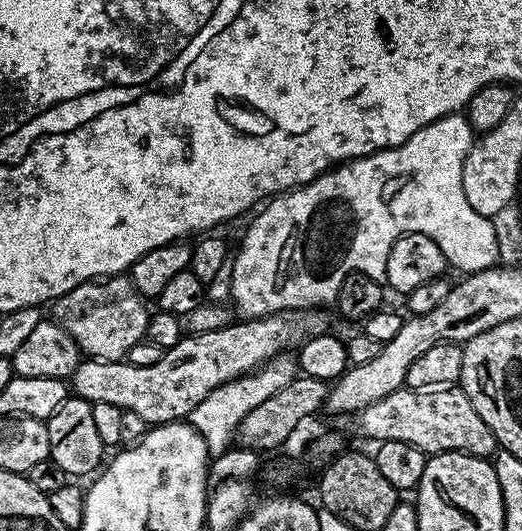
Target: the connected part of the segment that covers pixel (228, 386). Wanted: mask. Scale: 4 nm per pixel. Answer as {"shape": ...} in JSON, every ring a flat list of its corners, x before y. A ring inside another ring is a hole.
{"shape":[[275,356,261,368,243,377,235,378,232,382,225,382,223,386,213,390,207,398,200,400,196,408,192,408,188,419,189,425,197,430,211,455,217,456,231,449,236,438,235,431,241,424,242,418,258,404,263,404,264,400,268,400,274,393,280,392,285,385,289,384,290,379,295,377,296,370,292,362,291,366,286,356]]}

